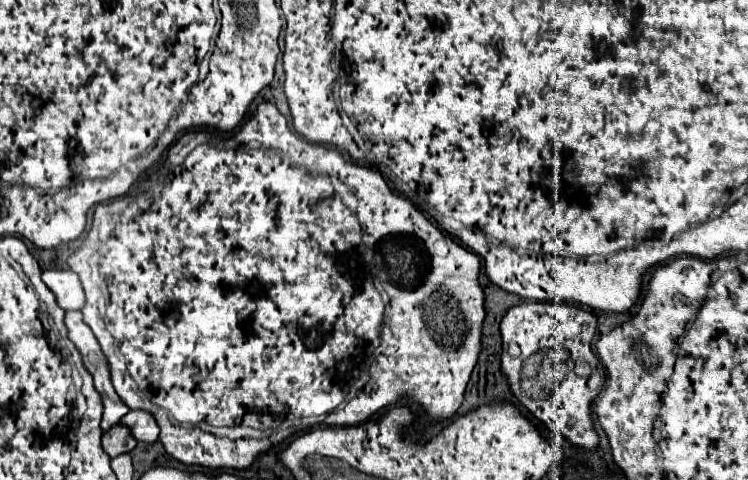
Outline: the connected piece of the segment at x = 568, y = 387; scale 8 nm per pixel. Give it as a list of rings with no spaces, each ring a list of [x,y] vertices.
[[[552,302],[514,306],[500,322],[504,346],[502,370],[508,376],[518,402],[538,420],[548,424],[554,434],[566,436],[572,444],[582,448],[598,446],[598,436],[590,418],[590,404],[596,398],[596,392],[588,388],[591,372],[584,371],[584,362],[589,368],[600,366],[590,348],[596,324],[596,316],[586,309]]]

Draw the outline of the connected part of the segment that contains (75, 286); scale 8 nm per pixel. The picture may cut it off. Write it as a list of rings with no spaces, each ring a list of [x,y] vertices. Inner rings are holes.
[[[44,270],[44,284],[56,294],[56,300],[66,310],[82,310],[86,296],[82,292],[82,282],[70,270]]]

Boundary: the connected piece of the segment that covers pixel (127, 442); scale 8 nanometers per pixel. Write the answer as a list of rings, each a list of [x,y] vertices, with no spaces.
[[[120,422],[114,424],[114,428],[110,428],[110,432],[106,432],[102,436],[102,448],[106,450],[106,454],[110,458],[130,452],[134,446],[136,446],[136,442],[134,442],[134,436],[130,436],[130,428],[126,428]]]

